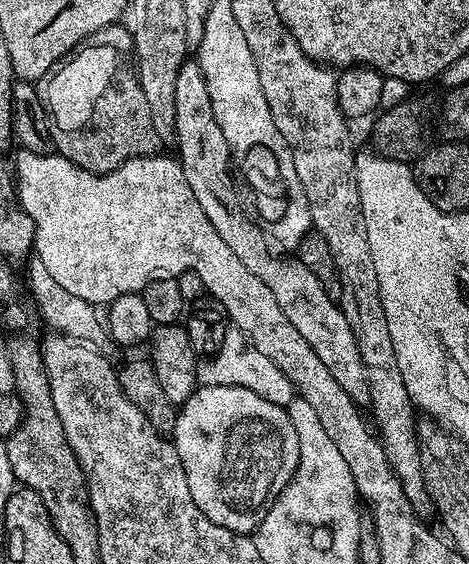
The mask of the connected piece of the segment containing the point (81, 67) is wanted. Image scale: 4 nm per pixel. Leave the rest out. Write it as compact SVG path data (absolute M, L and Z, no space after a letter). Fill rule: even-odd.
M116 23L109 27L101 27L101 31L89 35L80 45L76 45L71 50L66 60L46 78L45 84L47 86L42 86L41 89L41 100L43 110L47 112L50 124L53 126L49 133L49 141L53 146L54 152L58 153L60 157L69 159L73 164L80 165L82 169L90 173L108 173L129 159L133 159L134 157L150 157L160 152L161 142L157 135L157 130L153 127L153 115L149 115L149 103L145 103L145 91L141 91L139 79L135 76L131 36L126 25Z

